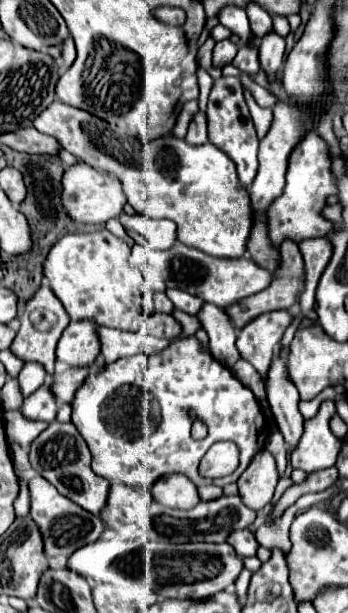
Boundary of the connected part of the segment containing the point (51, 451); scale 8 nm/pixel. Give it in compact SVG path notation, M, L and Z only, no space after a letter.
M52 421L32 441L32 447L30 447L30 465L32 465L32 469L38 475L42 475L44 479L48 479L64 497L72 499L74 503L78 503L86 511L98 515L102 511L102 507L106 505L110 483L92 471L90 459L92 459L90 449L86 447L84 439L78 435L78 429L74 427L74 423Z

